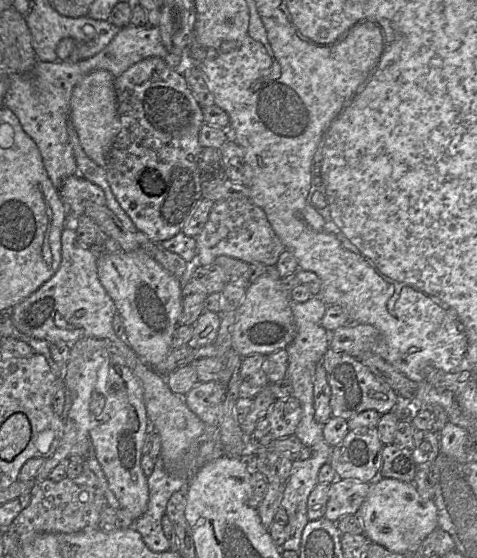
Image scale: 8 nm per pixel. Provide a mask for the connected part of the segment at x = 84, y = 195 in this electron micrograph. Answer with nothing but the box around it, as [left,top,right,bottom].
[58,174,105,217]

